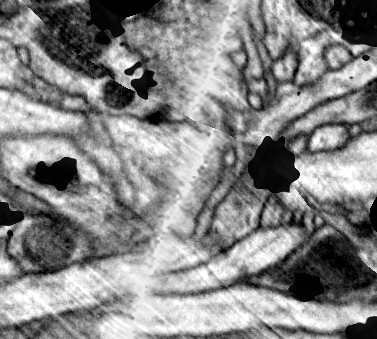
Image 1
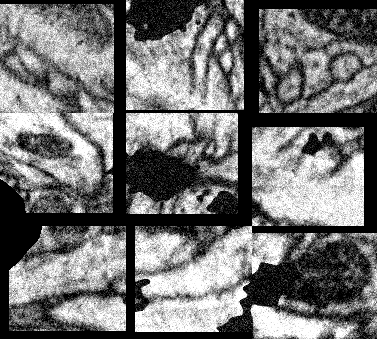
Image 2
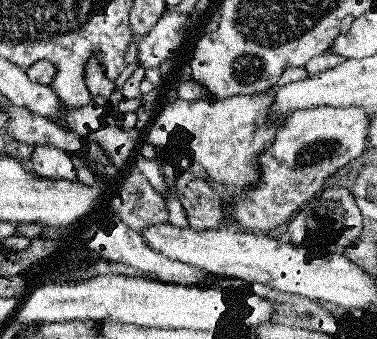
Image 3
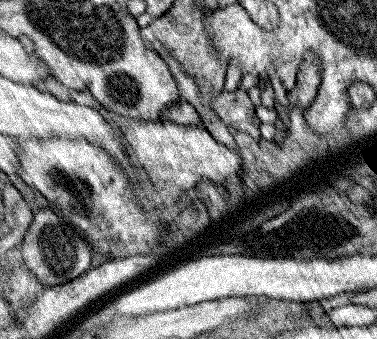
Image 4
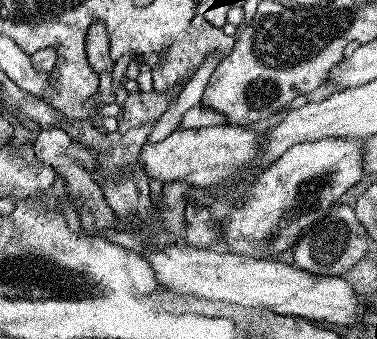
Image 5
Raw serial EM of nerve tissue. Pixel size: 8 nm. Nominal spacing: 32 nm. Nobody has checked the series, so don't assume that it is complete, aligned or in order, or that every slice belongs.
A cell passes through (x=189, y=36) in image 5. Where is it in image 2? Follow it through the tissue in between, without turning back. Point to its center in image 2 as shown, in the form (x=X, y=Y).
(x=163, y=46)

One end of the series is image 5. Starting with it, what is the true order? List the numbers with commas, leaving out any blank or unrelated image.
5, 4, 3, 1, 2

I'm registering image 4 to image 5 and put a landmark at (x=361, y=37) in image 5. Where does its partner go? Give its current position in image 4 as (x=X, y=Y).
(x=18, y=31)

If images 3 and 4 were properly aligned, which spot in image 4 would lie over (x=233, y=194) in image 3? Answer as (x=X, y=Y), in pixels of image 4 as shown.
(x=153, y=218)

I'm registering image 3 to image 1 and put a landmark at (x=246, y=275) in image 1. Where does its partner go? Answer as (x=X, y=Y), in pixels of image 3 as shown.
(x=120, y=263)

